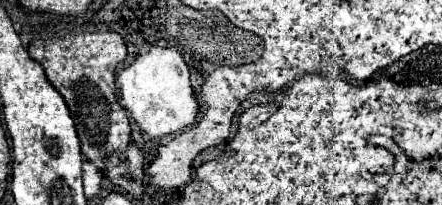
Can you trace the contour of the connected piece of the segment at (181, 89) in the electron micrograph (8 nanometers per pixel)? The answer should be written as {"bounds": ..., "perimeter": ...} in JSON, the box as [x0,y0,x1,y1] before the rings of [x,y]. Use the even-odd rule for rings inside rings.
{"bounds":[116,45,198,139],"perimeter":[[[152,45],[148,53],[136,55],[134,63],[122,69],[116,77],[116,97],[118,103],[128,111],[128,117],[132,117],[152,139],[182,131],[194,123],[198,111],[198,101],[194,99],[190,85],[188,65],[174,47]]]}

